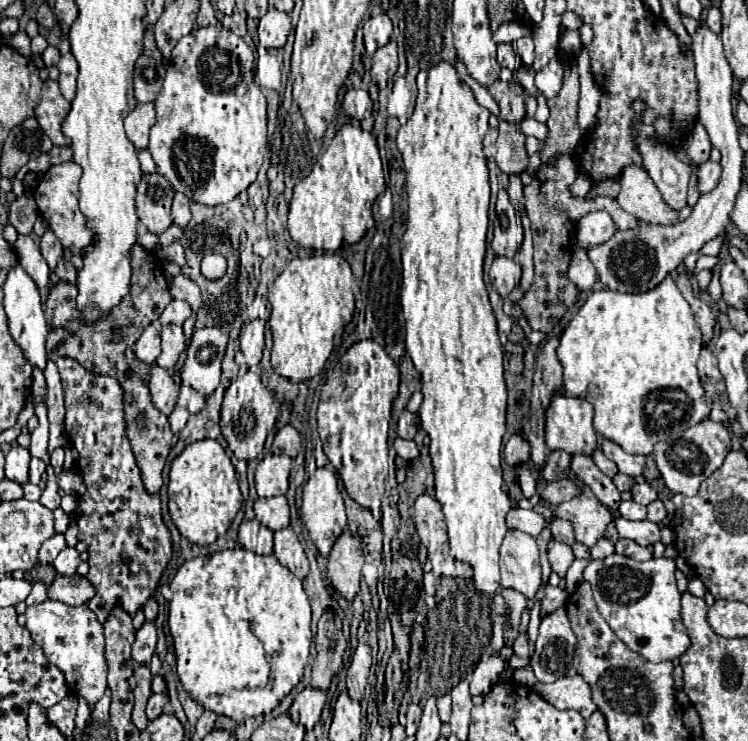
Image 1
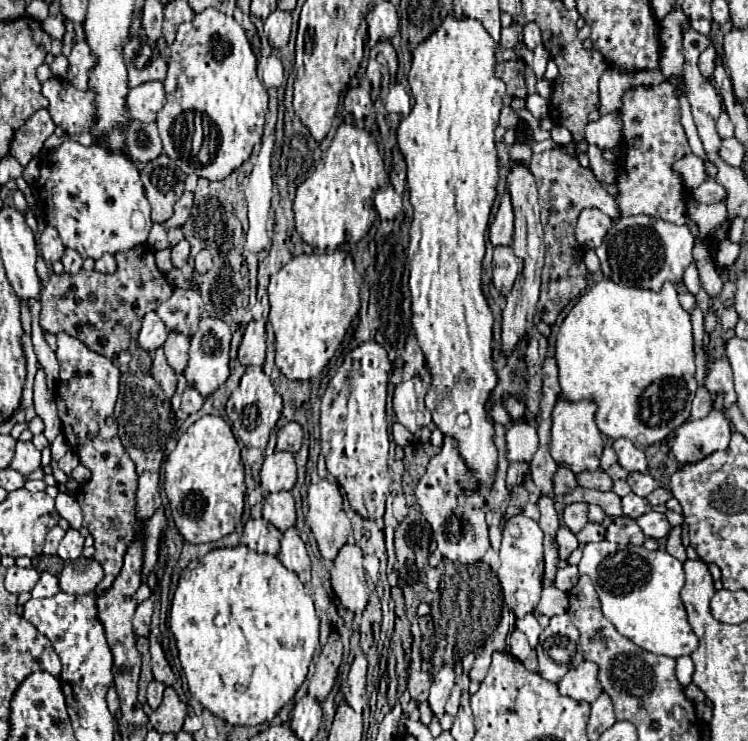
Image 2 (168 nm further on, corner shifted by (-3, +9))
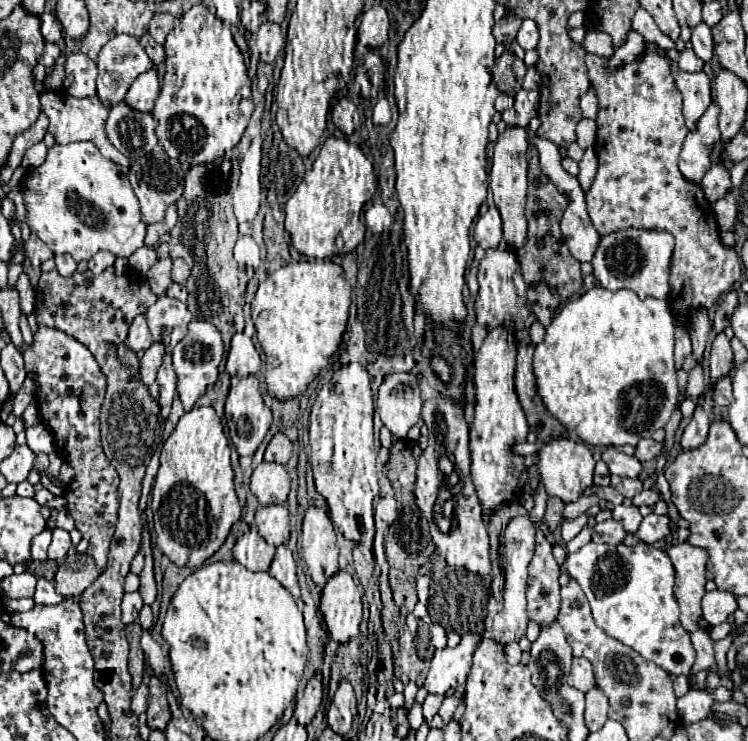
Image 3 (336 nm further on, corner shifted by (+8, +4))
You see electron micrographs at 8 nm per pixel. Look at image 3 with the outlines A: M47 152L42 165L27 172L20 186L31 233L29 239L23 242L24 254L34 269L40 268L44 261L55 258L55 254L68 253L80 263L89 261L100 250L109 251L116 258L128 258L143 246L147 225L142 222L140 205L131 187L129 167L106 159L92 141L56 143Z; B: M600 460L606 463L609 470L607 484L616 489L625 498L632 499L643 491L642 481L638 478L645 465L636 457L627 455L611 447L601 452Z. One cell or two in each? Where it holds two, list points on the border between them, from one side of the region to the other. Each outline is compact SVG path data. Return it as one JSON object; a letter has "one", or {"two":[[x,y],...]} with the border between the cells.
{"A":{"two":[[30,234],[35,234],[54,254]]},"B":{"two":[[610,475],[617,474],[619,476],[637,478]]}}

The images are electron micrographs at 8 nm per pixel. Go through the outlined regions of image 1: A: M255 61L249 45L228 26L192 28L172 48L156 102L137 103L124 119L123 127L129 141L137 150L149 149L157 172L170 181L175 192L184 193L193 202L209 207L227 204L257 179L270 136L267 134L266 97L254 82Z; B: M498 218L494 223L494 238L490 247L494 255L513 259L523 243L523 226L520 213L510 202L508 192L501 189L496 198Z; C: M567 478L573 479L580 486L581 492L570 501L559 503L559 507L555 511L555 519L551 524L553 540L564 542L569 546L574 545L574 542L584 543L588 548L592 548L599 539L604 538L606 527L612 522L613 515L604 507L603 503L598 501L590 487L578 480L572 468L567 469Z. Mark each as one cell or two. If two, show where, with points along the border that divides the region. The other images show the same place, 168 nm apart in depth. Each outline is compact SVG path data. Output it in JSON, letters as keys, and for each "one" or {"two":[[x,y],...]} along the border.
{"A":{"two":[[154,102],[155,122],[148,132],[147,147]]},"B":"one","C":{"two":[[555,517],[567,519],[572,524],[576,541]]}}

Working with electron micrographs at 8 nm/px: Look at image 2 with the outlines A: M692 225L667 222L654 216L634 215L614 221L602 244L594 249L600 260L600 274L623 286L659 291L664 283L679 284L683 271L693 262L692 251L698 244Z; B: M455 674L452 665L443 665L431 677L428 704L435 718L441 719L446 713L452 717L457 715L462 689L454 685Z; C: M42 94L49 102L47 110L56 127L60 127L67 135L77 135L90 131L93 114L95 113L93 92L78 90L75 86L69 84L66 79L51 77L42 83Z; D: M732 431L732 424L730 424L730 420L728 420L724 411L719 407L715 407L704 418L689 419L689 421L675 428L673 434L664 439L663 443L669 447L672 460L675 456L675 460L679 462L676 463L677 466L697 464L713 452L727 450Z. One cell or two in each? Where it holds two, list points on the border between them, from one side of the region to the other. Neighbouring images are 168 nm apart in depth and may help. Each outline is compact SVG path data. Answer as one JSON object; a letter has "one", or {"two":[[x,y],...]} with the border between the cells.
{"A":"one","B":{"two":[[454,685],[445,702],[444,710],[446,712]]},"C":"one","D":"one"}

